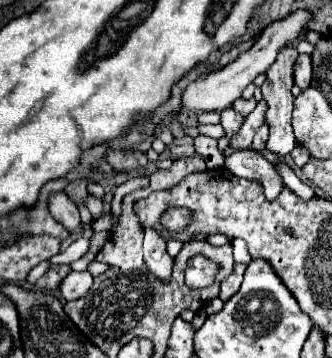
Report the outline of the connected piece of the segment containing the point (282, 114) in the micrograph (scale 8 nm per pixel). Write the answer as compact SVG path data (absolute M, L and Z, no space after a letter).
M294 46L284 48L284 52L280 52L280 56L276 58L276 62L266 70L266 82L262 84L262 96L268 104L268 112L266 112L266 124L270 128L270 136L266 142L266 148L278 156L286 156L296 148L296 138L290 126L290 116L292 116L292 106L294 106L294 96L292 96L292 86L294 86L294 64L298 58L298 50Z

